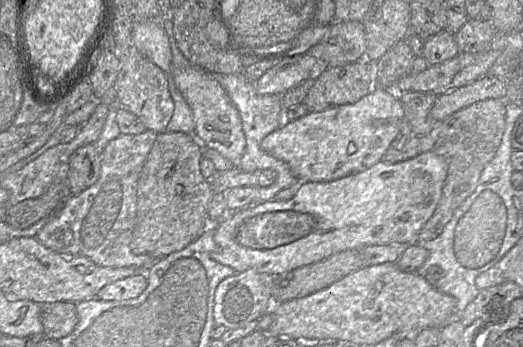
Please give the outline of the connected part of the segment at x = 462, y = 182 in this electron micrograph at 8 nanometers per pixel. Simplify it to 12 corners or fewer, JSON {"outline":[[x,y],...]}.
{"outline":[[485,99],[443,121],[433,151],[447,177],[417,244],[437,238],[500,146],[506,104]]}

